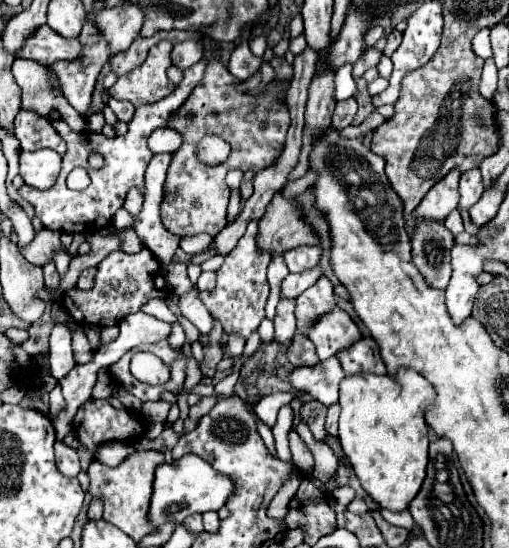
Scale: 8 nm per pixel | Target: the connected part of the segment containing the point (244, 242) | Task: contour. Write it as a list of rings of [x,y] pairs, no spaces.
[[[253,219],[247,225],[245,235],[239,239],[237,247],[225,257],[223,265],[217,271],[217,285],[213,291],[200,292],[199,297],[209,309],[209,313],[223,323],[223,329],[239,331],[239,335],[249,335],[259,327],[265,319],[265,303],[269,297],[269,283],[267,283],[267,265],[271,261],[271,253],[259,249],[257,245],[257,231],[259,219]]]

